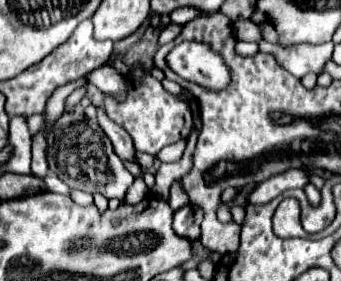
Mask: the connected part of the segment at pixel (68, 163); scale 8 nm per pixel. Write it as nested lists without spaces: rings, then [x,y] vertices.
[[[63,112],[57,122],[47,128],[45,124],[45,114],[33,114],[33,116],[27,116],[27,126],[29,126],[29,132],[31,136],[47,130],[47,162],[49,162],[49,168],[73,190],[83,190],[83,192],[89,192],[89,194],[103,194],[107,200],[111,198],[123,198],[127,188],[133,184],[135,176],[125,168],[125,164],[121,162],[121,158],[115,154],[113,146],[111,146],[111,140],[107,138],[107,134],[103,134],[103,130],[99,130],[99,124],[89,124],[87,116],[81,114],[81,112]]]

